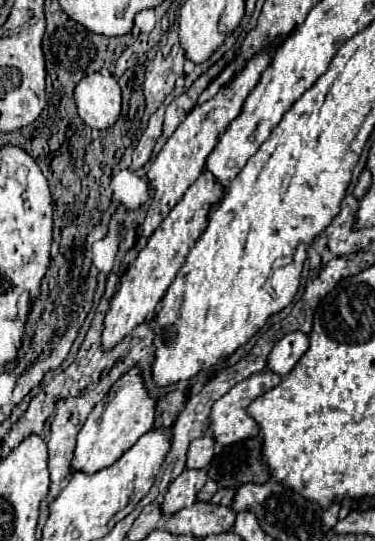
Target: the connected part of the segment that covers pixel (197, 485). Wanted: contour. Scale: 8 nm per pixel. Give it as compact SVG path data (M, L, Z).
M185 469L173 483L169 485L169 491L165 493L165 499L161 503L165 515L173 515L185 507L191 507L197 499L197 491L207 483L207 473L203 469Z

